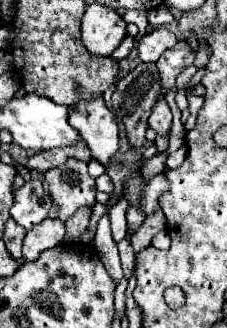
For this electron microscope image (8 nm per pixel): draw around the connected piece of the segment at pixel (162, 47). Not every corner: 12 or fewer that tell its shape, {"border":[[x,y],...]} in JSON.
{"border":[[165,27],[141,37],[143,63],[155,63],[177,41]]}

